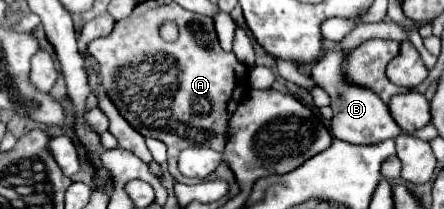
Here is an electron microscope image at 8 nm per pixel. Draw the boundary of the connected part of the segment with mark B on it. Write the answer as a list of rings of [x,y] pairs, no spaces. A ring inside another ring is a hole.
[[[329,49],[313,65],[313,71],[311,71],[319,87],[331,95],[331,109],[335,113],[331,121],[333,137],[351,145],[375,145],[385,139],[395,139],[401,133],[401,127],[391,117],[389,107],[373,91],[345,83],[341,75],[341,61],[343,61],[343,55],[339,53],[339,49]]]

